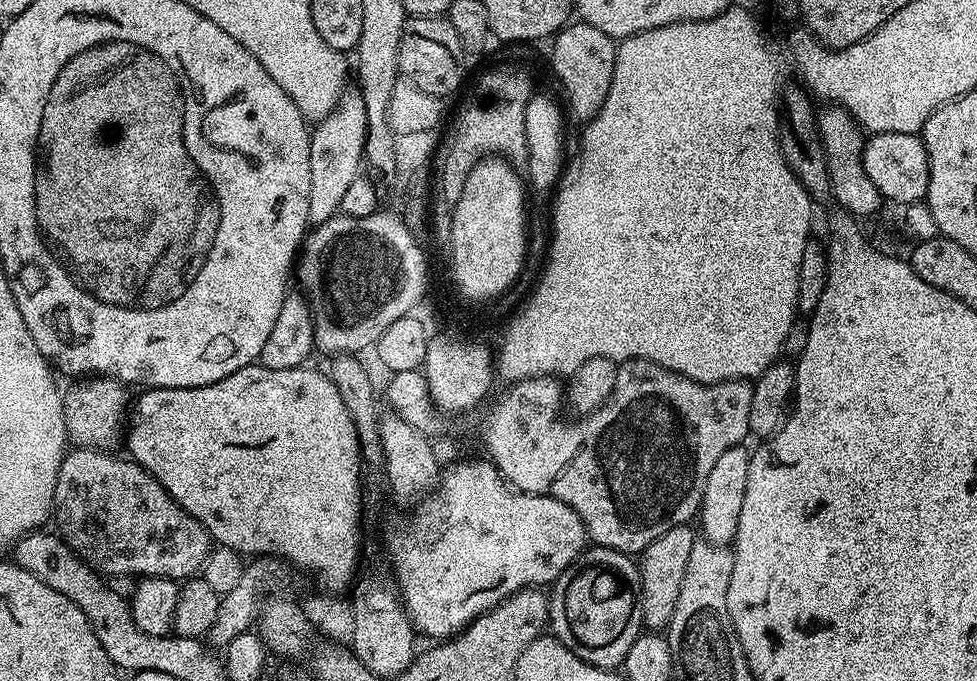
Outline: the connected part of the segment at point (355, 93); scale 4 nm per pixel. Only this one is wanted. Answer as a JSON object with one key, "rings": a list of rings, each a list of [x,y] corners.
{"rings":[[[347,89],[336,104],[335,110],[324,120],[319,121],[311,131],[310,146],[310,214],[308,221],[316,227],[339,213],[343,195],[350,188],[352,182],[359,179],[360,166],[364,164],[365,138],[368,136],[368,123],[366,122],[365,103],[359,89]]]}

